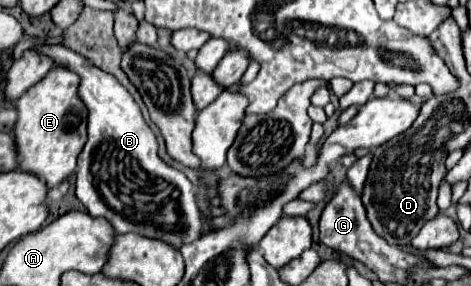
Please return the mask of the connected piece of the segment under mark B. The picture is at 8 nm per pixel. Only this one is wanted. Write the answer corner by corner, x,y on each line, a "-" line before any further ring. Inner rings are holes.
39,43
33,51
53,59
55,67
65,67
81,77
79,99
89,111
87,143
77,161
77,197
91,217
103,217
115,233
135,231
153,239
163,239
173,247
191,243
203,231
199,205
191,181
157,155
157,139
145,123
131,93
107,71
93,65
81,53
63,43

